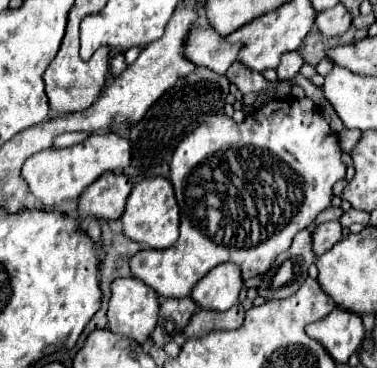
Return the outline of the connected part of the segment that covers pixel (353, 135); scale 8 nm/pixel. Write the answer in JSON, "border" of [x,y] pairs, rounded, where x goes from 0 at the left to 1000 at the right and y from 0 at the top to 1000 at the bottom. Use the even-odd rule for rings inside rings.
{"border":[[[910,351],[899,361],[899,383],[905,383],[905,399],[910,410],[931,410],[952,383],[958,383],[958,361],[952,356],[926,356],[926,351]]]}

